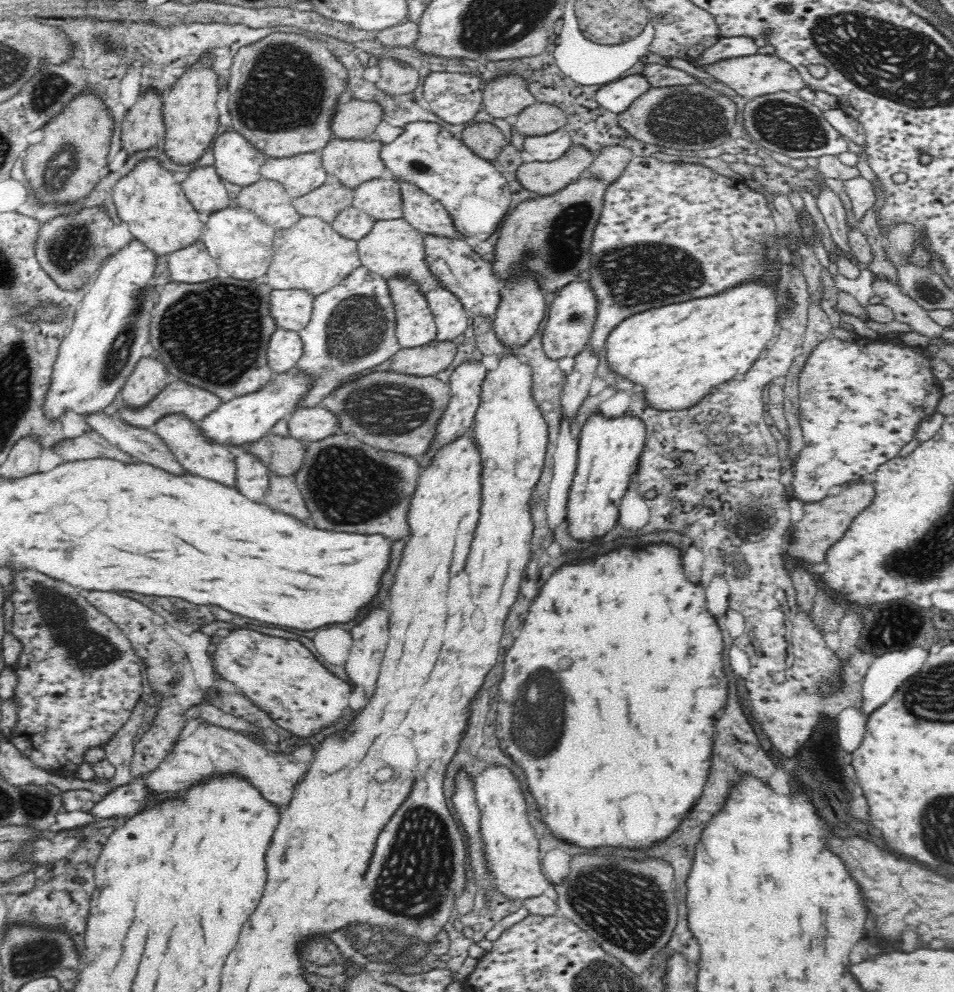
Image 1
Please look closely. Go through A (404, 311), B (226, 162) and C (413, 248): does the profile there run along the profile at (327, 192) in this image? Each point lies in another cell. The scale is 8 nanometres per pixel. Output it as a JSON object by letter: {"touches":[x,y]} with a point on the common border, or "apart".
{"A":"apart","B":"apart","C":"apart"}

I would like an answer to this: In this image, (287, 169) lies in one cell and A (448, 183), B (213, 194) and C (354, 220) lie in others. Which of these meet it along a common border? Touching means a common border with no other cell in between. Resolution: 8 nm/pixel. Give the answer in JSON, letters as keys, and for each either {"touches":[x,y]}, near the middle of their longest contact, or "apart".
{"A":"apart","B":"apart","C":"apart"}

